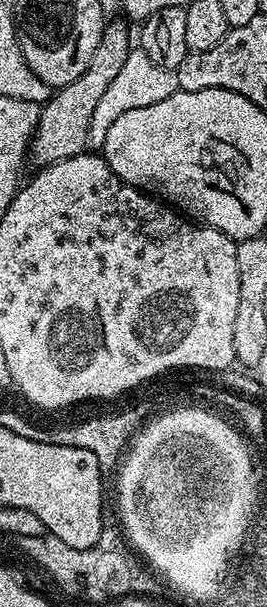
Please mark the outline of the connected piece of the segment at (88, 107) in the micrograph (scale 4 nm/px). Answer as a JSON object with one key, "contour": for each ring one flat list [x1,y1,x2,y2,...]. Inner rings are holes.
{"contour":[[107,20,103,24,100,43,92,55,92,63,88,63,88,67,84,71,84,75,80,75,80,79,68,83,63,89,53,90,50,97,39,108,38,126,35,127,34,135,30,138,28,146,29,160,31,162,34,160,35,166,45,167,54,165,58,161,87,152,89,145,86,144,91,144,92,141,90,128,92,127,92,115,94,114,96,103,100,103,100,95,104,95,104,91,108,91,108,83,112,83,112,79,116,79,116,75,124,68,124,59,128,59,128,55,132,52,130,29,125,25,127,22,125,20,122,21]]}

